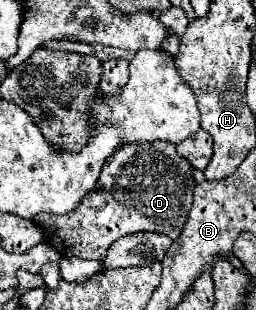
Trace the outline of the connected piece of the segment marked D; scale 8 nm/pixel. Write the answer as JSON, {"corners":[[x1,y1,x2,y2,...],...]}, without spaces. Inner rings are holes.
{"corners":[[168,141,150,143,124,143,112,157,106,159,98,189,68,215,38,215,34,221,44,233,44,241,54,245,62,257,80,257,102,261,108,247,132,233,152,231,178,239,192,207,192,165,176,153]]}

